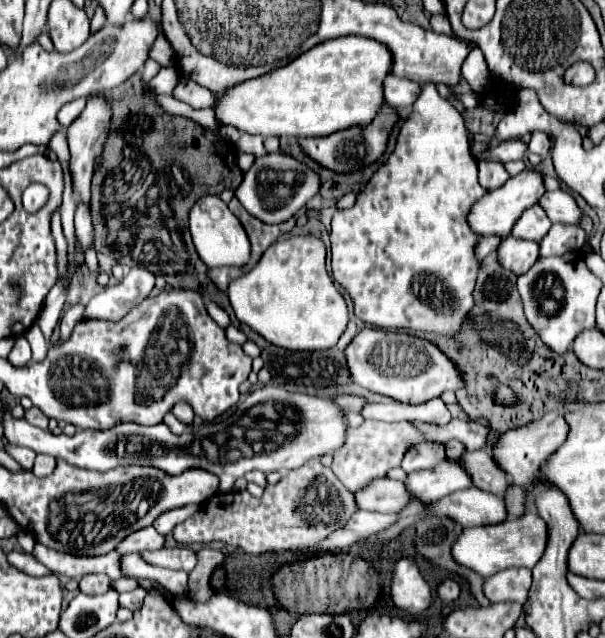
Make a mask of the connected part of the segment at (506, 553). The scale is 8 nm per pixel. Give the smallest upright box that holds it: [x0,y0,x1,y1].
[451,512,547,578]

